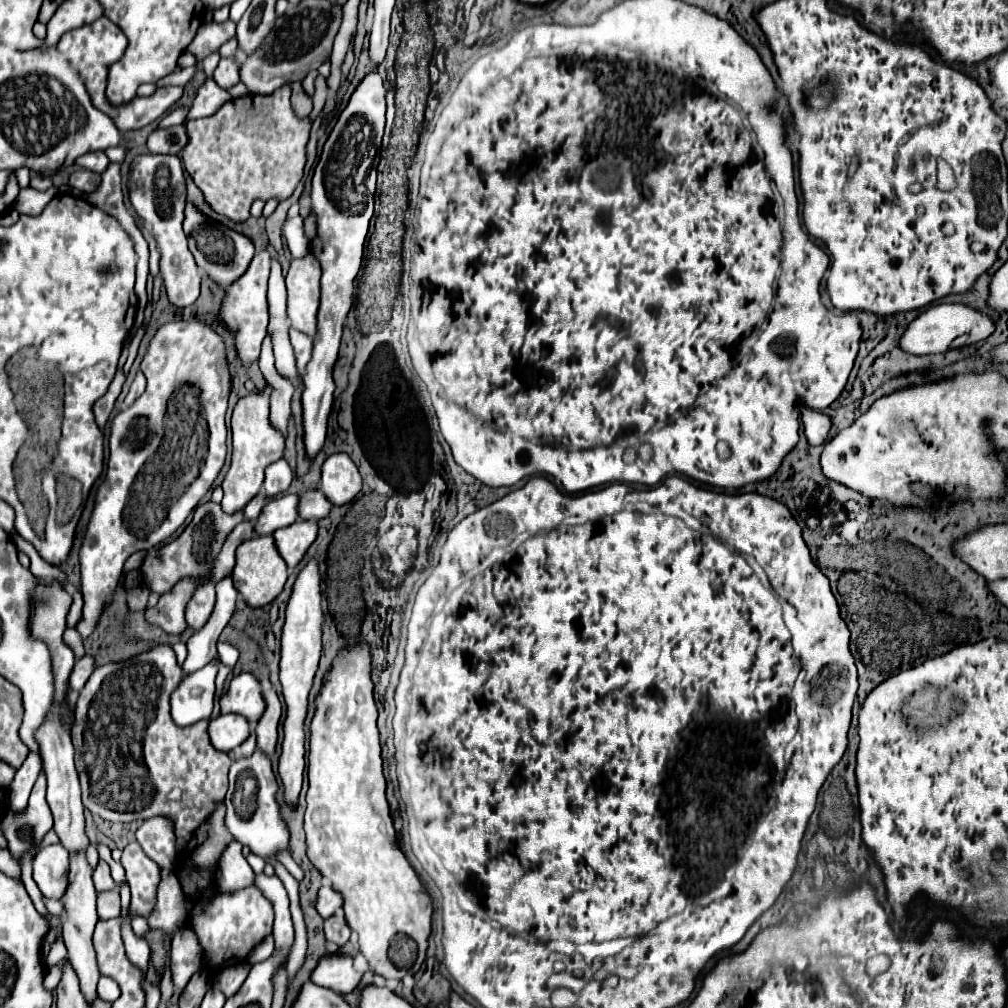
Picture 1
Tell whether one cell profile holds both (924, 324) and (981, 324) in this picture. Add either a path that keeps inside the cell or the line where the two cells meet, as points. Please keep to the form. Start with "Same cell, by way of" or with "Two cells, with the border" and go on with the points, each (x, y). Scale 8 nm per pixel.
Same cell, by way of (953, 320)

